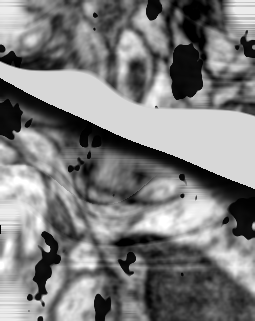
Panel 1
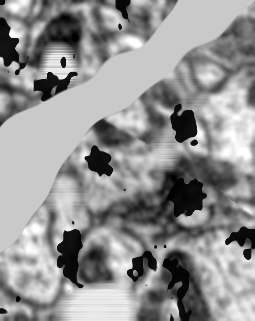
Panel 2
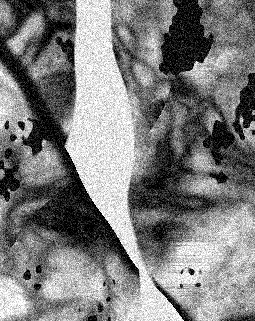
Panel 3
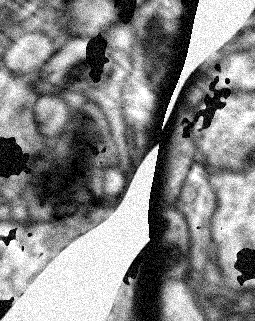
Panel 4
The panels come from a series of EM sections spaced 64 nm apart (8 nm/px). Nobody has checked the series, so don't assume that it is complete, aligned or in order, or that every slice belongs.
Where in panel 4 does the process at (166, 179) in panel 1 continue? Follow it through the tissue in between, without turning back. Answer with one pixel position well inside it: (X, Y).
(108, 184)

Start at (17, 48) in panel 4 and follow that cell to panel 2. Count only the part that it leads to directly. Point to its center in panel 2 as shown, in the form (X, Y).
(209, 74)

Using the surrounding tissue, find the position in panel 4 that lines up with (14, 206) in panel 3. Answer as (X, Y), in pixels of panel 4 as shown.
(182, 212)

